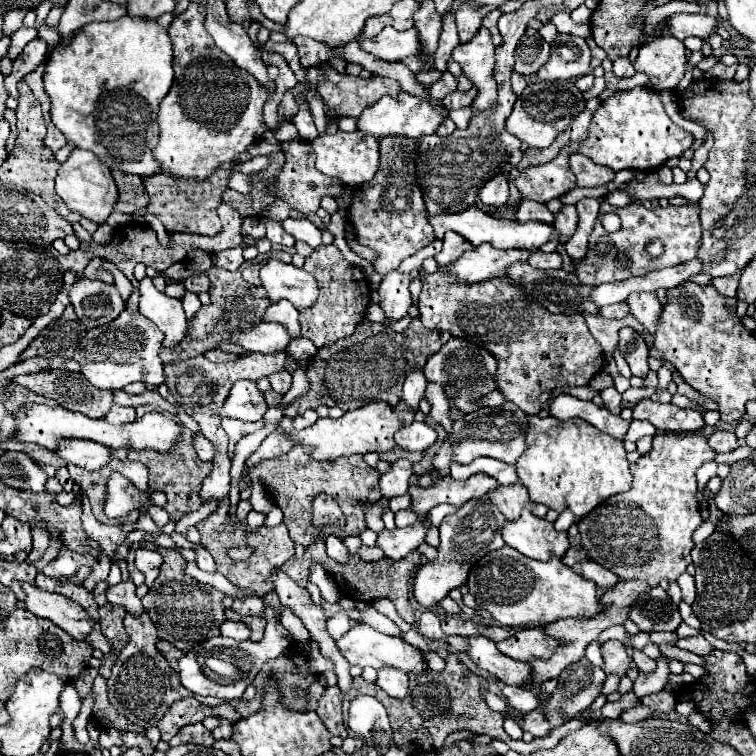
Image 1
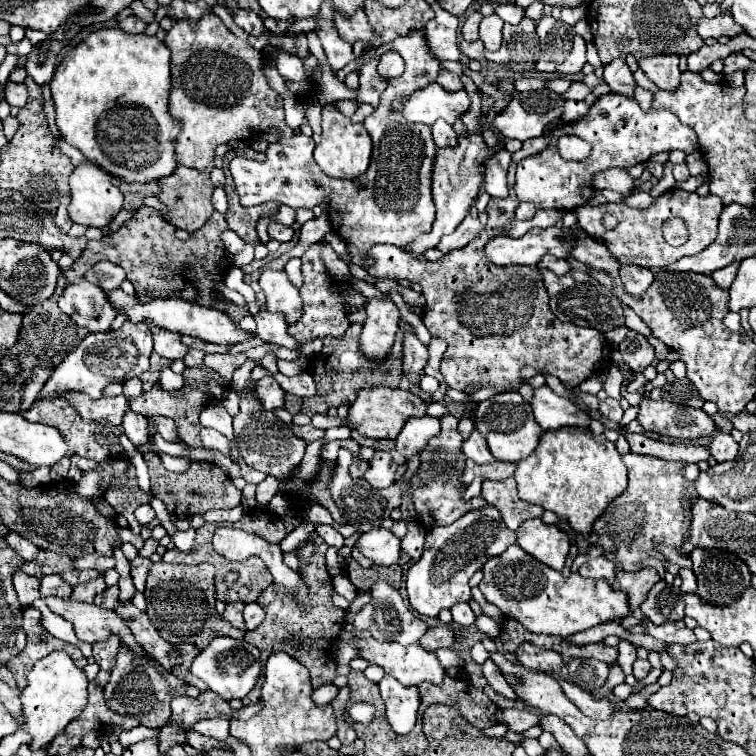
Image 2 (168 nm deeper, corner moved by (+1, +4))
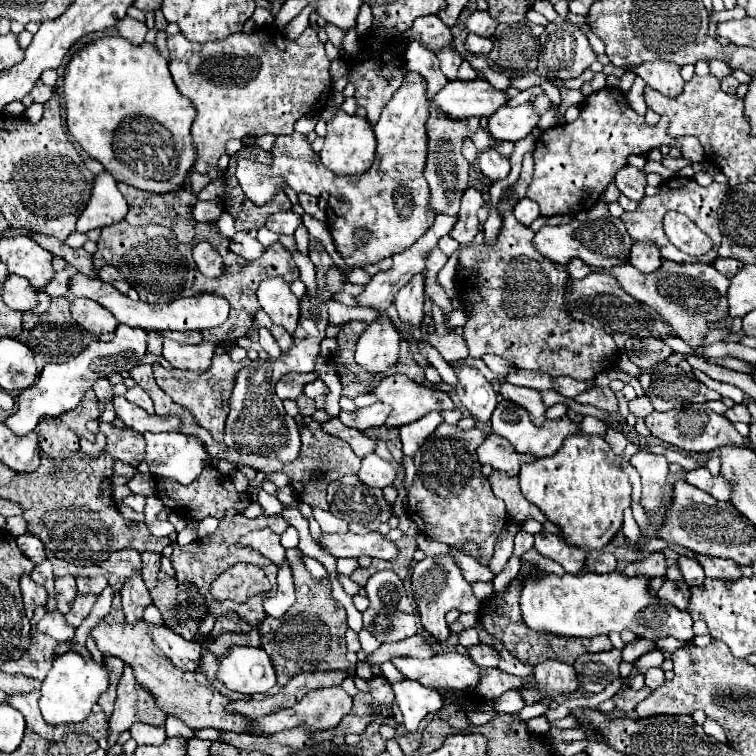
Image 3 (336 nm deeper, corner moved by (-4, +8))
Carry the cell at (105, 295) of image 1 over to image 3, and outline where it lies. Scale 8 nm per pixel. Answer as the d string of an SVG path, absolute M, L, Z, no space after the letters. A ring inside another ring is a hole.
M74 298L74 304L70 306L72 318L90 334L100 336L100 334L108 334L116 328L116 320L114 316L110 316L110 312L106 312L100 304L94 304L92 300L86 298Z

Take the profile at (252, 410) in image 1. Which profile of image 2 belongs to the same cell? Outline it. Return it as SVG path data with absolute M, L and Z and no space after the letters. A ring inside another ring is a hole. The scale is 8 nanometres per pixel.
M265 376L265 378L257 380L249 390L263 404L265 410L275 410L275 408L283 406L285 392L279 388L279 384L271 376Z

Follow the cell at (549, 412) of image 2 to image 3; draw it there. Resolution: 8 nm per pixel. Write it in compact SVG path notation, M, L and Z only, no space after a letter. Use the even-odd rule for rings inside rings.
M504 382L504 384L500 386L500 396L502 396L504 400L510 400L510 402L522 406L524 410L528 410L528 414L532 416L532 422L534 422L536 426L540 426L540 424L546 420L546 418L544 418L546 406L542 404L538 390L520 388L520 386L514 386L514 384Z

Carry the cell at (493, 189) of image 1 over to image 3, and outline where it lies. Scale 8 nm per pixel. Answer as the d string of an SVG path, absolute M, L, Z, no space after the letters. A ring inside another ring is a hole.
M490 148L480 154L480 172L492 180L504 180L510 174L510 162Z

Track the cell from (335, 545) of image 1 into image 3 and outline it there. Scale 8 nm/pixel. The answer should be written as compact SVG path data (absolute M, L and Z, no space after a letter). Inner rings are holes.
M314 508L312 516L316 518L316 522L320 524L323 533L340 533L344 534L349 531L348 522L332 516L330 512L322 510L322 508Z

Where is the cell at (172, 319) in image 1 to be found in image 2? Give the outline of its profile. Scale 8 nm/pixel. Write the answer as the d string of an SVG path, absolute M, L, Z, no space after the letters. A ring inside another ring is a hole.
M147 324L153 332L155 338L155 352L159 356L165 356L169 360L177 360L183 358L187 354L187 346L181 342L181 334L179 332L169 332L165 328L159 328L157 324Z

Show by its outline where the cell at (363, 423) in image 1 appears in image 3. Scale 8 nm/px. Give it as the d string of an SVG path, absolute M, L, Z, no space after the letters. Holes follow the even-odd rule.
M402 374L386 376L372 392L378 396L380 402L392 406L392 414L390 420L386 420L386 426L396 428L420 420L432 410L442 412L456 408L446 392L436 390L434 386L416 384L414 380Z

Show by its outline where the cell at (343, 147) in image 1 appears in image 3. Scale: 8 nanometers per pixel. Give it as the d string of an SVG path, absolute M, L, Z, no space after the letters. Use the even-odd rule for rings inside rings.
M338 112L334 120L328 124L328 134L324 138L324 148L320 150L322 164L332 170L334 174L362 174L370 168L376 152L376 138L372 132L372 126L366 122L366 118L350 116L346 112Z

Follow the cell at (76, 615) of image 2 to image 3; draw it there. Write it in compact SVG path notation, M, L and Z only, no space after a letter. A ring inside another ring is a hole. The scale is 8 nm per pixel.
M102 620L92 632L90 632L104 656L116 656L124 660L134 670L136 682L140 688L150 692L158 704L160 710L166 714L172 714L180 718L190 728L218 728L218 730L232 730L238 734L254 734L254 730L248 726L248 718L242 714L228 712L228 698L222 696L204 674L200 672L182 672L172 664L170 658L152 642L150 630L144 622L132 624L114 624Z

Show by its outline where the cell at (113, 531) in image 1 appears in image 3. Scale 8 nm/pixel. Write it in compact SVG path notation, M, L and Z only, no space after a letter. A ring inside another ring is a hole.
M140 576L128 578L128 582L124 584L120 596L122 596L122 610L126 614L126 622L128 624L140 622L144 608L152 604L152 598L148 594L148 588L140 580Z

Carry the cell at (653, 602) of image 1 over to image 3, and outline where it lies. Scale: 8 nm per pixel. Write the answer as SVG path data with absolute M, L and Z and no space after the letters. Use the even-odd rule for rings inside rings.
M666 580L666 582L662 584L662 588L658 590L658 598L668 600L668 602L672 602L676 608L686 610L688 598L690 598L690 588L688 588L686 582L672 582L672 580Z

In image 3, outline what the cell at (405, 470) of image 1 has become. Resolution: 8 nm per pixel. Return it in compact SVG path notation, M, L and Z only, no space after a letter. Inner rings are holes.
M370 454L362 460L362 466L358 470L358 478L366 486L386 488L396 478L396 470L386 460L382 460L378 454Z

